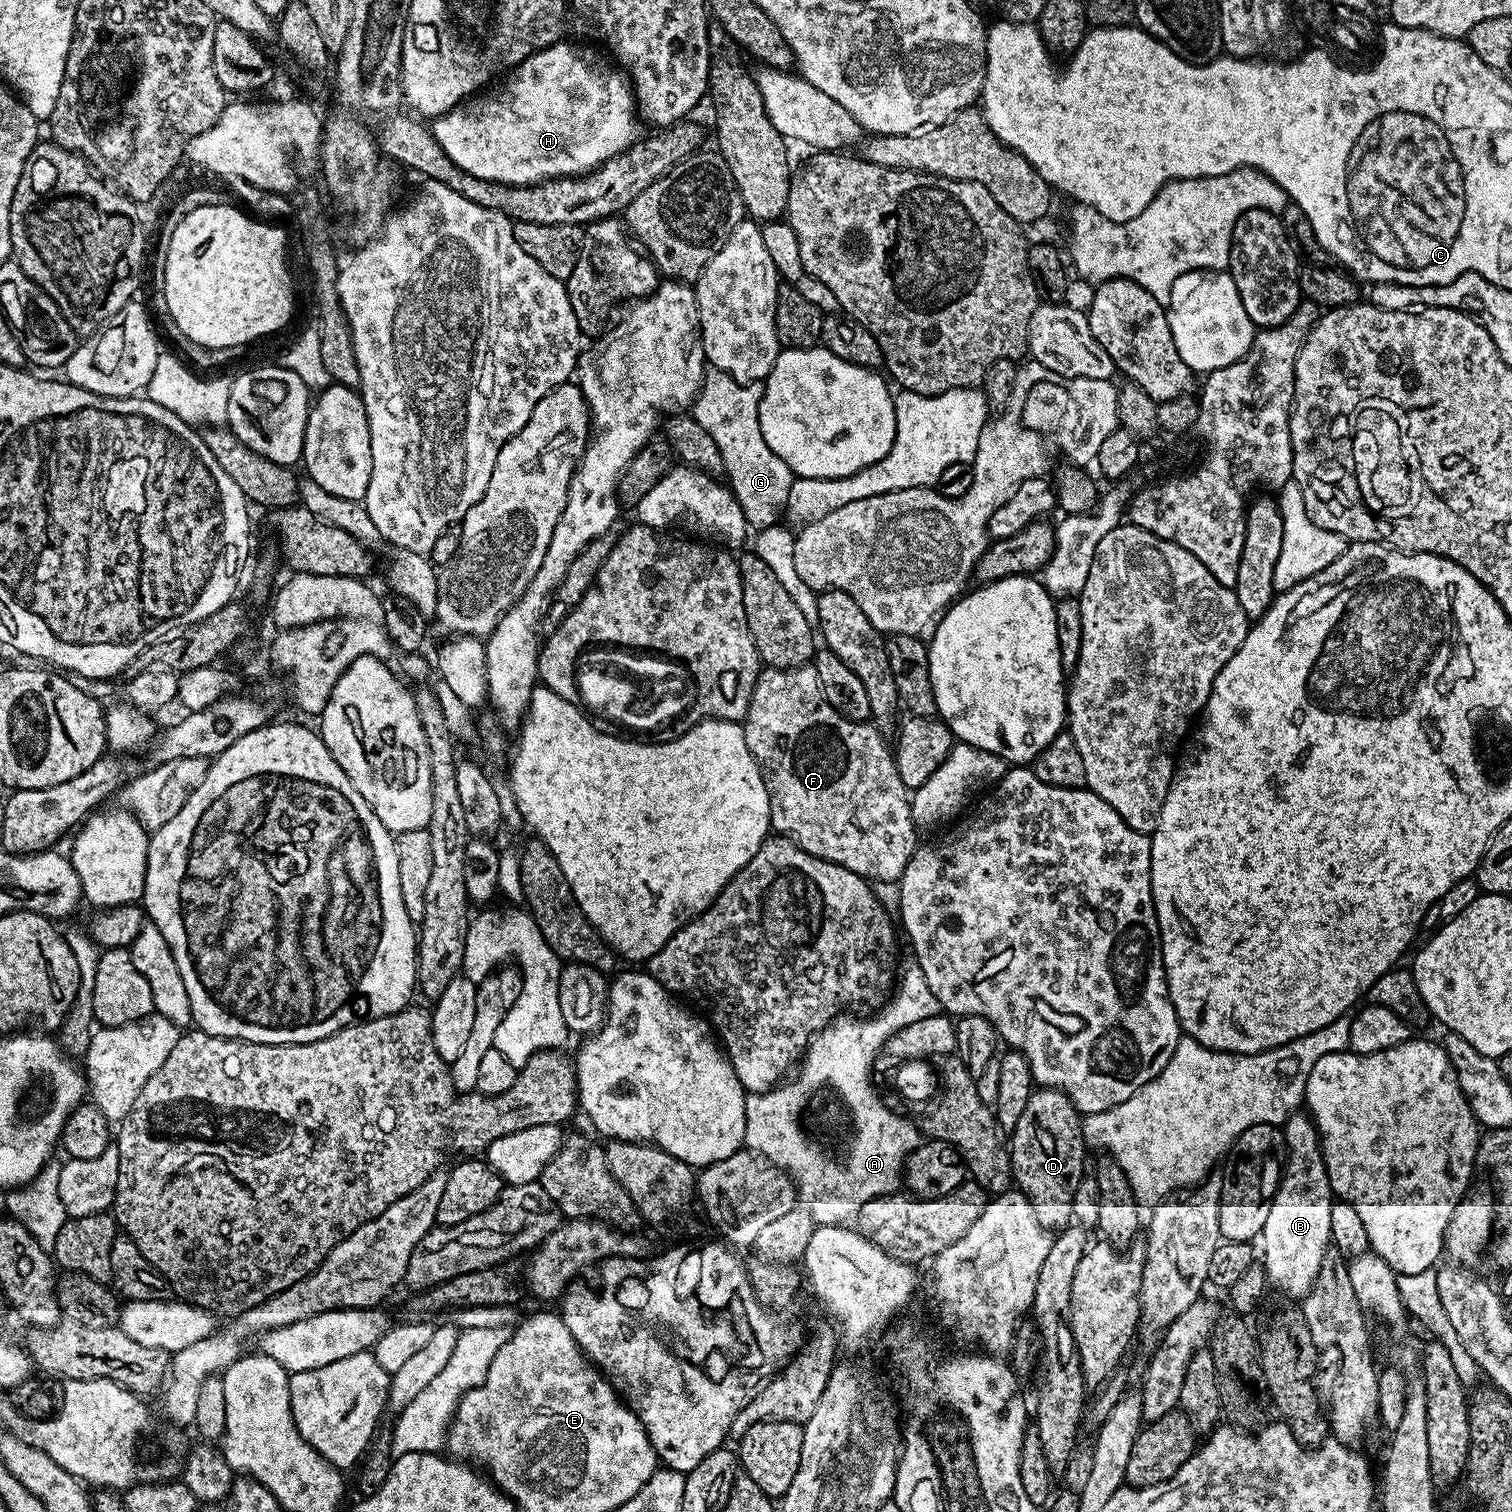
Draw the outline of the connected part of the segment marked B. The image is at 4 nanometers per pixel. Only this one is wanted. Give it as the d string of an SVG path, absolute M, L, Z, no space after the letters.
M1293 1114L1282 1125L1282 1140L1288 1143L1288 1164L1283 1165L1280 1187L1266 1217L1262 1233L1264 1257L1262 1263L1268 1271L1268 1280L1274 1288L1288 1296L1303 1298L1308 1295L1324 1256L1332 1243L1330 1210L1334 1193L1328 1181L1324 1154L1320 1151L1318 1129L1311 1115Z

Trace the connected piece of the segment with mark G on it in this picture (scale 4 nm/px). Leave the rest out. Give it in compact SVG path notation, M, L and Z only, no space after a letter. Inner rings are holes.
M707 365L700 392L690 408L690 414L702 430L710 434L722 454L725 477L729 478L729 487L743 510L747 525L758 532L777 525L777 516L783 511L796 479L788 464L774 454L762 436L758 414L763 393L763 381L742 383L725 371Z

